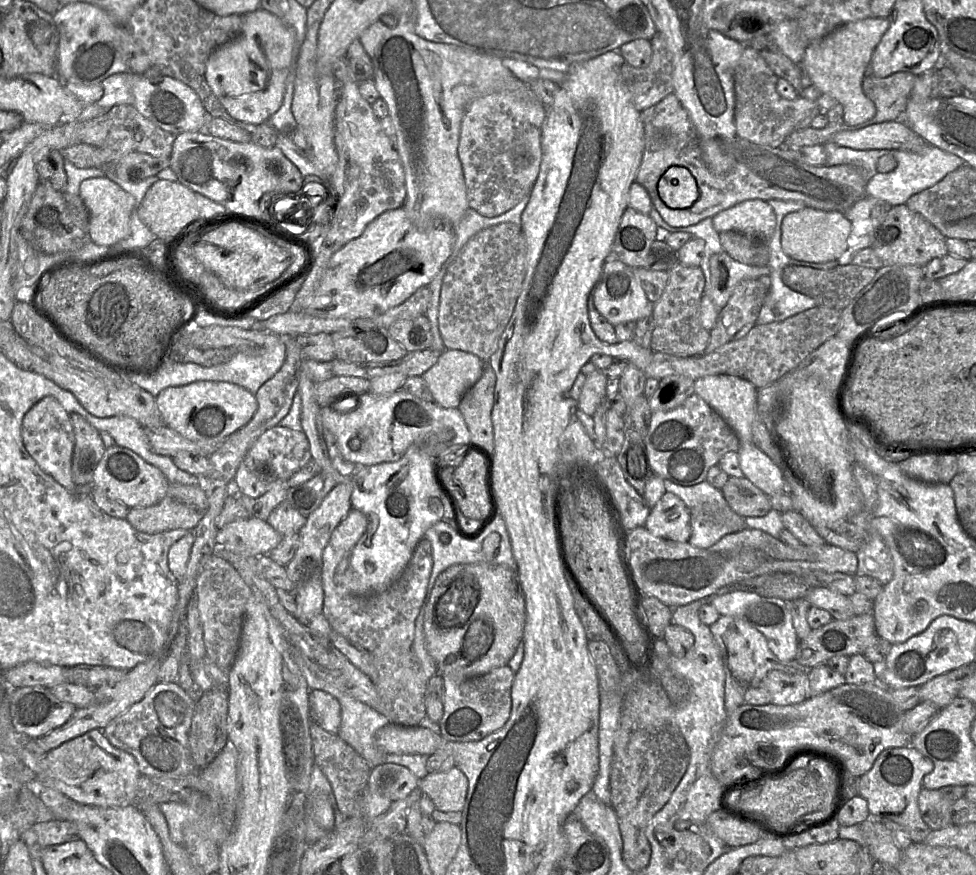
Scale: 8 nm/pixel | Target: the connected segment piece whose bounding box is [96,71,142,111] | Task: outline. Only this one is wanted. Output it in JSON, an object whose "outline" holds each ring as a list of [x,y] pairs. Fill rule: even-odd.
{"outline":[[[128,71],[106,78],[101,83],[104,89],[103,97],[96,104],[107,111],[117,105],[133,104],[132,87],[141,76]]]}

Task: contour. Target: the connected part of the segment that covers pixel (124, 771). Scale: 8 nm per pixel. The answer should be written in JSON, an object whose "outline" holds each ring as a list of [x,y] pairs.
{"outline":[[[93,729],[84,733],[81,736],[78,736],[76,738],[73,738],[71,740],[68,740],[62,743],[56,748],[45,753],[42,756],[42,762],[44,763],[44,774],[46,779],[43,779],[43,782],[40,782],[40,783],[44,784],[45,786],[53,787],[55,790],[57,790],[61,794],[69,797],[70,799],[73,799],[76,802],[79,802],[85,805],[94,805],[94,806],[100,806],[100,807],[122,807],[122,806],[127,806],[129,804],[135,803],[135,799],[137,797],[138,779],[141,775],[137,762],[133,755],[112,745],[109,742],[109,740],[106,738],[106,736],[104,735],[103,730]]]}

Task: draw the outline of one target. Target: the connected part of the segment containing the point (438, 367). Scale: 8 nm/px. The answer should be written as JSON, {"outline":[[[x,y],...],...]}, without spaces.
{"outline":[[[445,349],[438,361],[421,377],[430,389],[433,400],[443,407],[457,407],[464,394],[481,378],[485,362],[462,350]]]}

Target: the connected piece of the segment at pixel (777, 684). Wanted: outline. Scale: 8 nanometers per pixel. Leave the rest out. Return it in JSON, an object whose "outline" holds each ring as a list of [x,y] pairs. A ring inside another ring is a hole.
{"outline":[[[770,670],[763,678],[770,693],[771,703],[779,706],[798,704],[810,697],[807,674],[789,674]]]}

